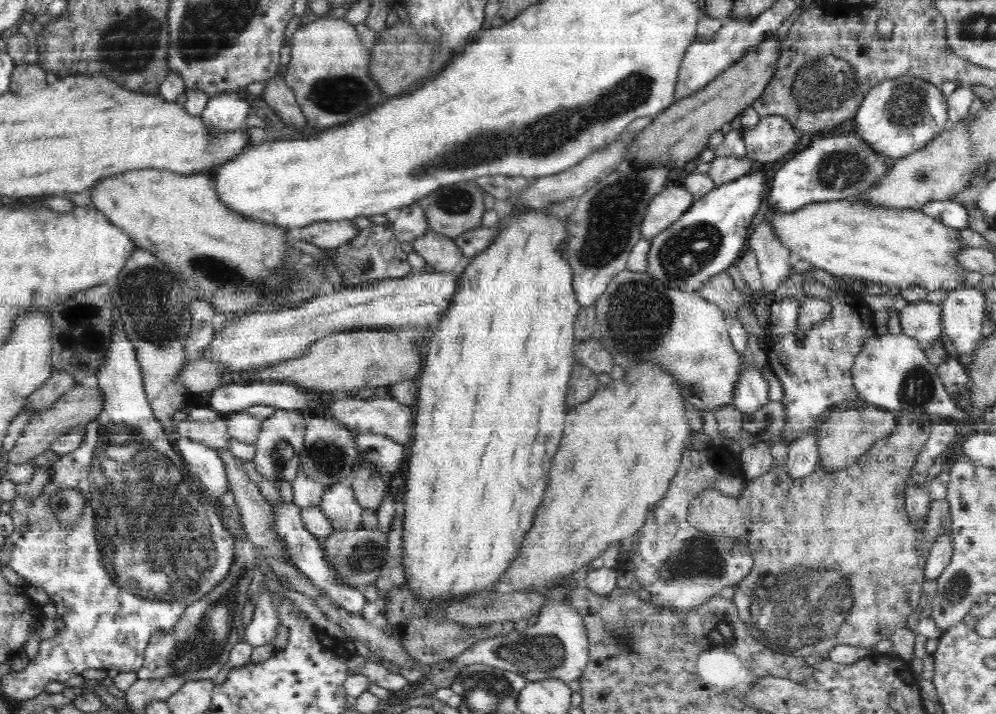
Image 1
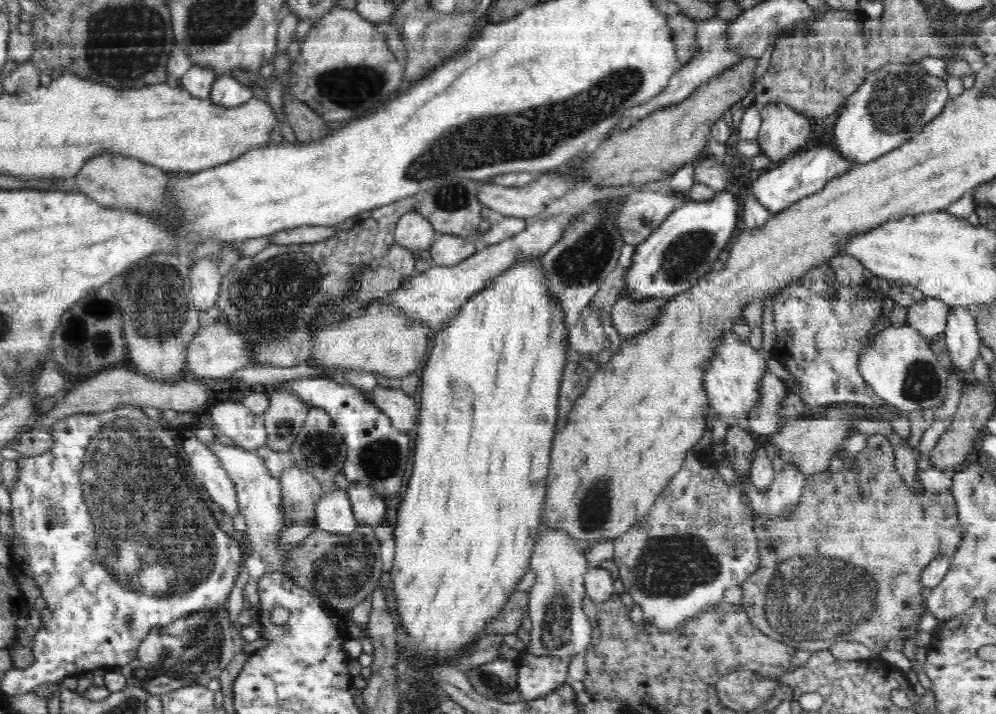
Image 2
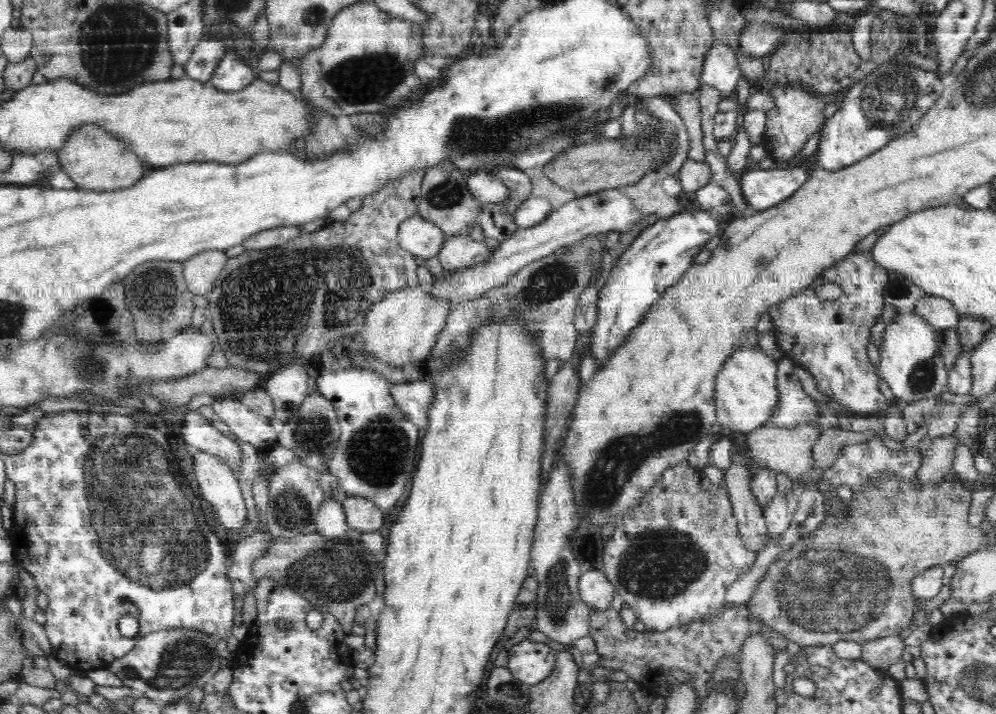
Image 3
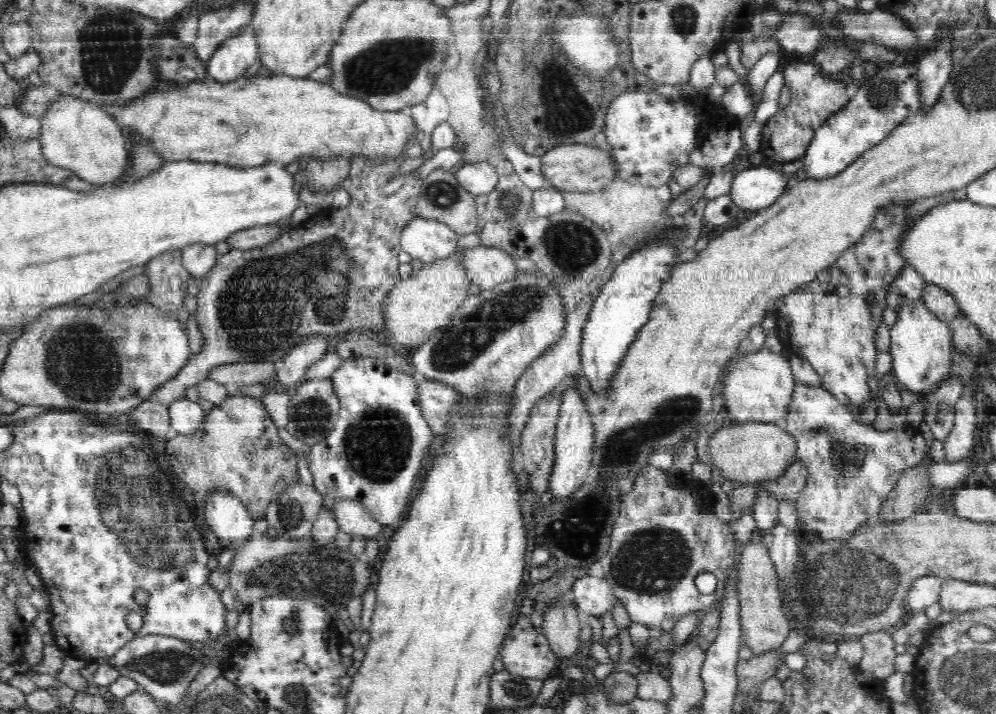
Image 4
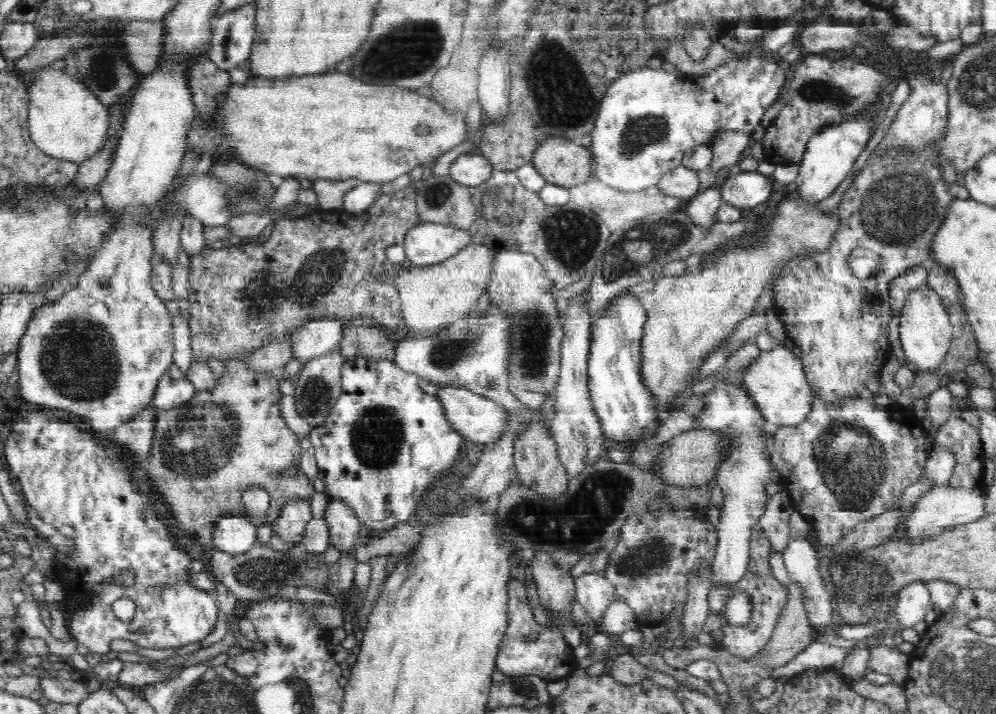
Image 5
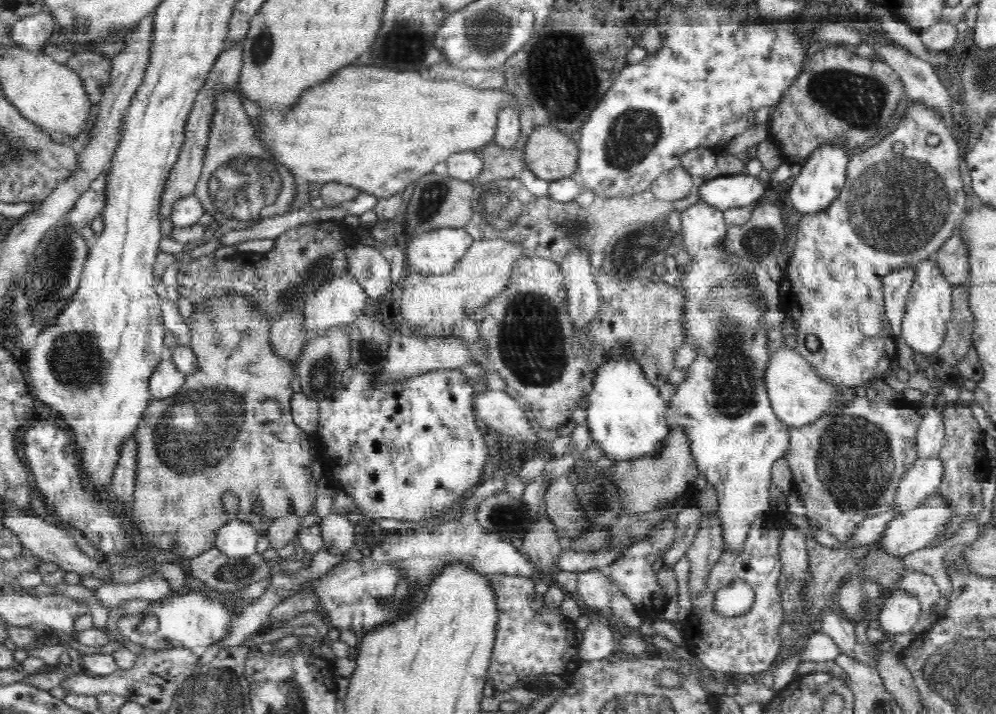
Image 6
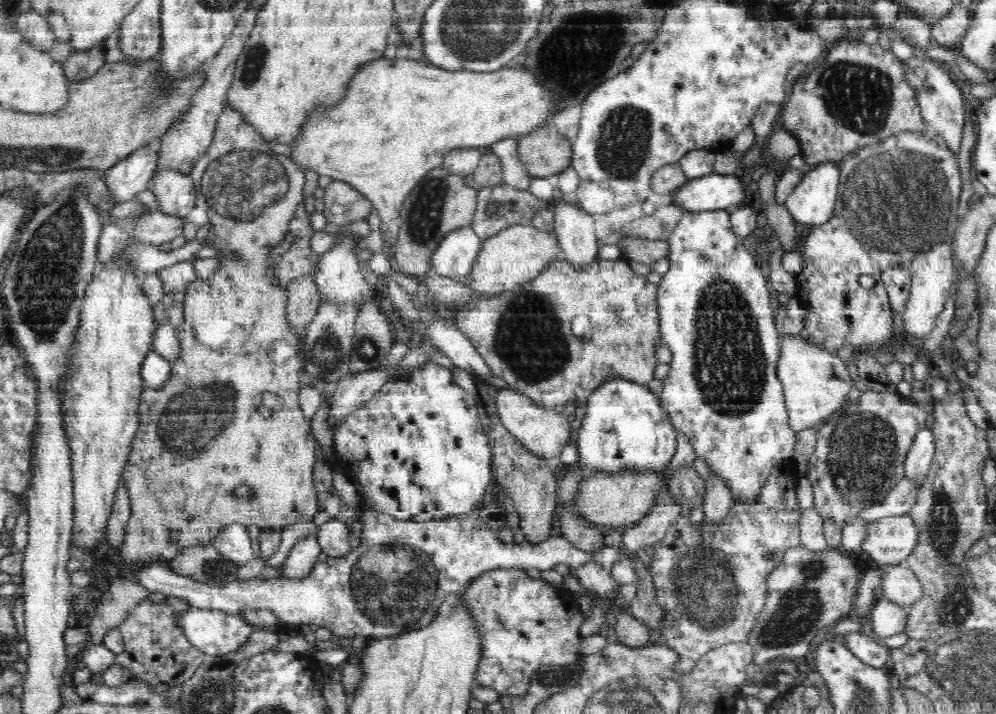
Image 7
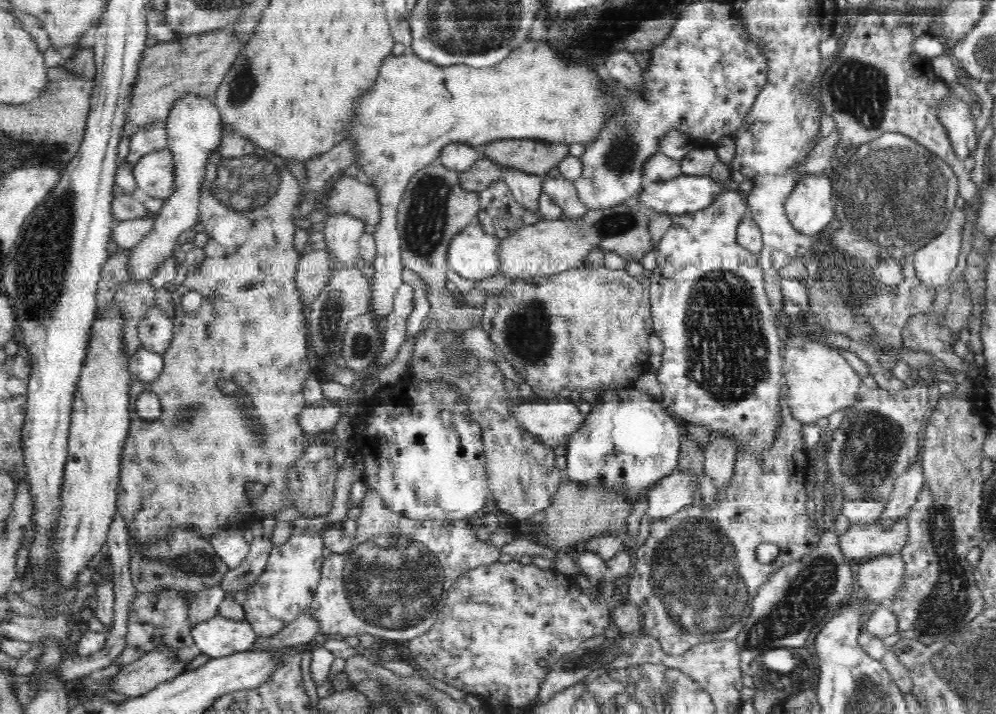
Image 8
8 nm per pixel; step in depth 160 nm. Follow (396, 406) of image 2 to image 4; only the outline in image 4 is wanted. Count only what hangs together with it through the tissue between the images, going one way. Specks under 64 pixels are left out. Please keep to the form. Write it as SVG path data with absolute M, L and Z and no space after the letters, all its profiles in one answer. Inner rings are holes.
M419 379L418 393L424 421L431 426L432 433L450 436L448 422L451 408L456 407L457 402L465 395L460 394L453 386L430 379Z

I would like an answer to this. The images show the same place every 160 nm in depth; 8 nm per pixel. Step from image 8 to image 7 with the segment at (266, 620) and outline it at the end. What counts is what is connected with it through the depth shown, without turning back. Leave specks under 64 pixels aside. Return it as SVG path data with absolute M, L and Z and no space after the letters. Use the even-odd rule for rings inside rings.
M317 535L300 537L292 547L286 564L282 566L282 576L286 579L304 579L312 574L315 568L316 558L321 548L317 541Z

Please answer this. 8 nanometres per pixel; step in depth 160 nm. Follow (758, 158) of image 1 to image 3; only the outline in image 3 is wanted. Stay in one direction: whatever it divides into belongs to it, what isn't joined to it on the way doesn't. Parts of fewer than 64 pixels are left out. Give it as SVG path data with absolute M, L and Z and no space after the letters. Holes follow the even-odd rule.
M794 84L772 87L765 91L775 100L775 105L774 108L765 112L767 119L762 145L770 158L790 162L790 158L804 148L810 136L821 130L820 126L824 124L822 110L826 105L818 96L808 94L806 90Z

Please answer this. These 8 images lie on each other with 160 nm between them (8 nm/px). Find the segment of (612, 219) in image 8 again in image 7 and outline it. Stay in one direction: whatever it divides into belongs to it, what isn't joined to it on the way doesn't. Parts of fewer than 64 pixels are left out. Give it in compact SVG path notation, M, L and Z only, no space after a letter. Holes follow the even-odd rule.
M522 224L504 228L503 231L484 240L481 251L476 255L474 271L460 278L460 281L472 289L474 300L511 291L512 288L531 281L546 271L556 262L555 256L560 249L554 232L544 232ZM631 236L623 238L618 243L618 247L623 256L648 267L668 256L668 243L665 240L648 240L643 237Z

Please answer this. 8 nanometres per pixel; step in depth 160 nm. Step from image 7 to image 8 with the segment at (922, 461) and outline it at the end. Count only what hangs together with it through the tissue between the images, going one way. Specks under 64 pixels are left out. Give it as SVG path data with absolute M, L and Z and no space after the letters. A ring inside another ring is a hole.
M916 459L907 468L907 471L895 480L895 487L892 489L888 502L886 502L886 508L878 516L876 523L880 523L885 527L906 516L910 507L916 504L918 495L924 486L924 481L924 469L921 466L921 459Z

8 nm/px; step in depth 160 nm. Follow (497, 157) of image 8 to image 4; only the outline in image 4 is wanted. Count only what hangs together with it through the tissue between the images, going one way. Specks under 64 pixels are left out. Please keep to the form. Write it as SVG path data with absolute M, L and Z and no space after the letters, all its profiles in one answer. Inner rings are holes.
M560 144L548 149L540 157L541 171L546 180L560 191L588 192L598 191L608 182L616 179L612 155L600 149L598 145Z

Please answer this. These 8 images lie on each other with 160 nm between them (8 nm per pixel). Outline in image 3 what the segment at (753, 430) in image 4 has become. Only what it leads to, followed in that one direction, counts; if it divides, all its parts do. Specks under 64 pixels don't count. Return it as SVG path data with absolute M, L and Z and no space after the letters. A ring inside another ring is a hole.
M800 424L792 430L788 428L764 425L754 429L746 436L746 442L750 446L750 458L758 469L768 469L770 471L784 472L788 478L800 485L807 477L807 473L812 469L812 448L820 439L823 430L813 428L813 424Z

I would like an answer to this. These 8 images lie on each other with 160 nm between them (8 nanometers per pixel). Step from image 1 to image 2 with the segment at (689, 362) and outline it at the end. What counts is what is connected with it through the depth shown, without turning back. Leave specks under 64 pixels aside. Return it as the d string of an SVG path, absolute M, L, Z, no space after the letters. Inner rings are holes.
M618 296L618 302L612 306L612 326L622 339L628 340L628 336L635 336L638 332L644 332L644 328L649 328L647 325L653 316L652 307L660 307L666 301L650 299L641 302L629 300L629 296ZM770 296L768 300L762 300L763 309L763 345L760 350L751 348L747 341L741 340L736 334L726 332L722 338L722 344L716 350L716 356L710 360L702 380L704 392L708 395L708 404L714 408L716 416L721 422L730 426L743 423L752 410L759 406L762 392L759 392L759 384L768 372L767 362L772 356L772 348L777 335L775 334L774 301L776 297Z

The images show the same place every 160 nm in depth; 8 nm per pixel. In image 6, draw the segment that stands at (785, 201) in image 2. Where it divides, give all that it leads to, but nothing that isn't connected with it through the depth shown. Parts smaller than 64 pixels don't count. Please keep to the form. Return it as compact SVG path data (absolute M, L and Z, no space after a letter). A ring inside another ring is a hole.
M740 173L736 175L714 175L704 184L700 184L695 195L717 209L728 210L734 207L744 207L756 202L764 194L764 184L758 179Z

